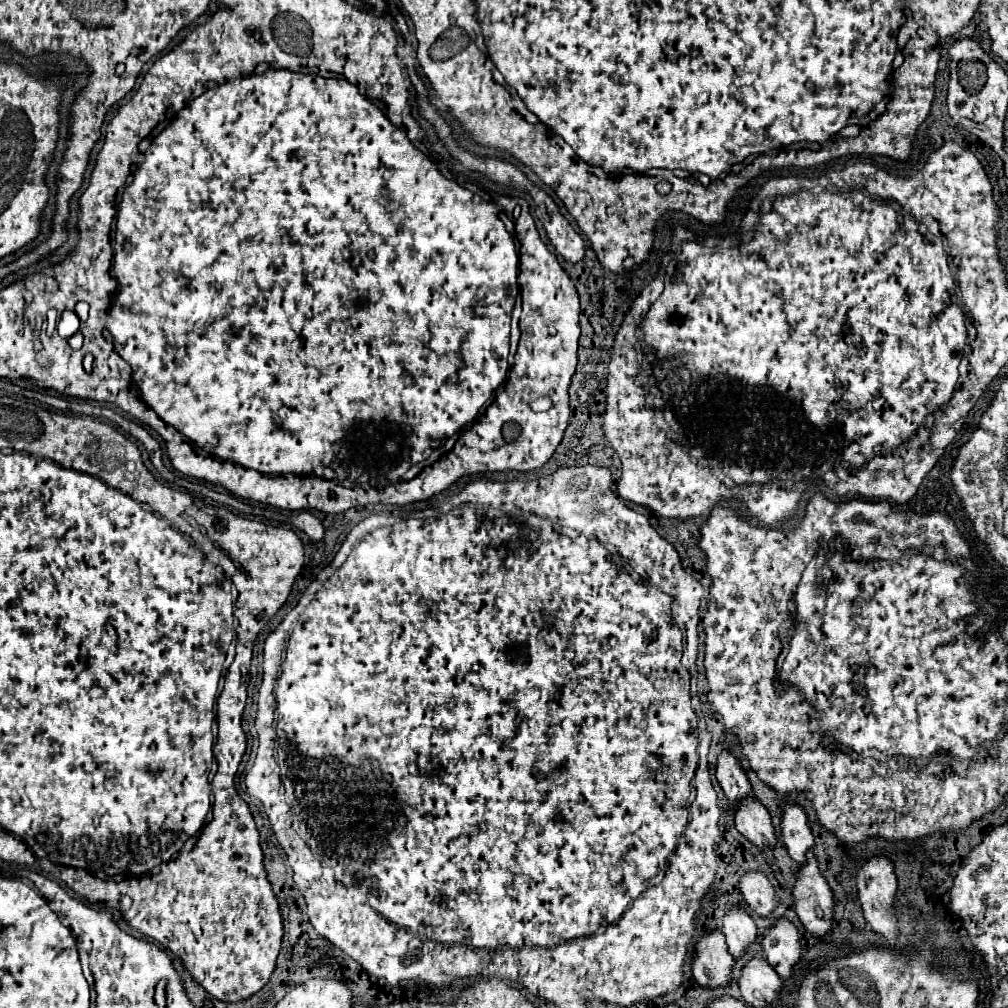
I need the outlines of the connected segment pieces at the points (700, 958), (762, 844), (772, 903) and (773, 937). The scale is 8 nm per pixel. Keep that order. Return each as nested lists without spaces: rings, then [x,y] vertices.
[[[720,931],[706,933],[698,945],[692,963],[692,973],[698,985],[706,989],[726,987],[732,981],[734,959],[728,953],[728,945]]]
[[[748,797],[746,801],[742,801],[742,805],[736,807],[736,829],[760,849],[776,847],[776,835],[770,821],[770,813],[760,801],[752,797]]]
[[[760,871],[742,875],[740,891],[742,891],[746,905],[760,917],[768,917],[774,911],[774,907],[778,905],[776,893],[774,893],[770,881]]]
[[[786,917],[778,919],[774,927],[764,933],[762,947],[770,967],[774,967],[774,971],[782,979],[788,979],[792,975],[794,965],[802,959],[798,929]]]

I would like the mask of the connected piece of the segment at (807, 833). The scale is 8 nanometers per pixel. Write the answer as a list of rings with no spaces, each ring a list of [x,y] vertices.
[[[786,805],[784,815],[782,815],[782,839],[788,849],[788,855],[798,863],[806,863],[806,851],[814,847],[812,831],[808,827],[806,813],[798,805]]]

